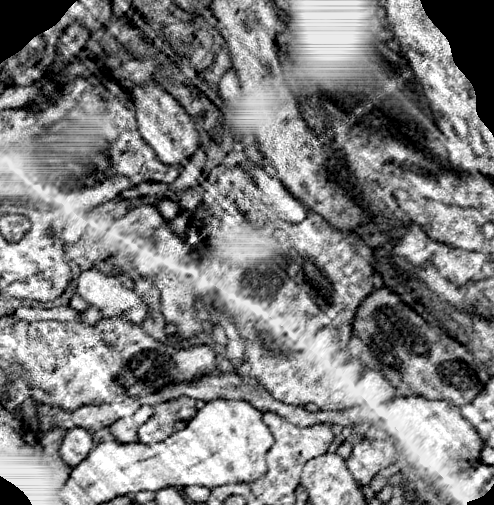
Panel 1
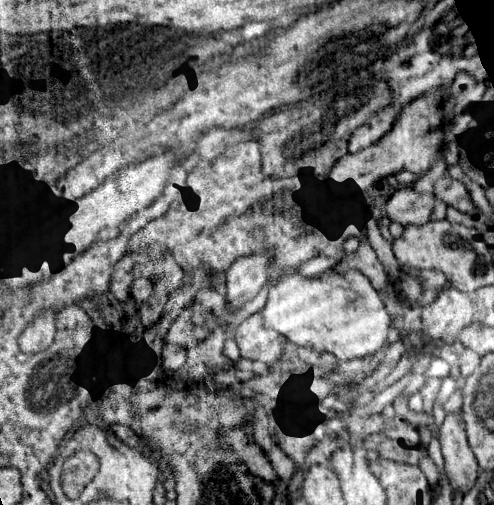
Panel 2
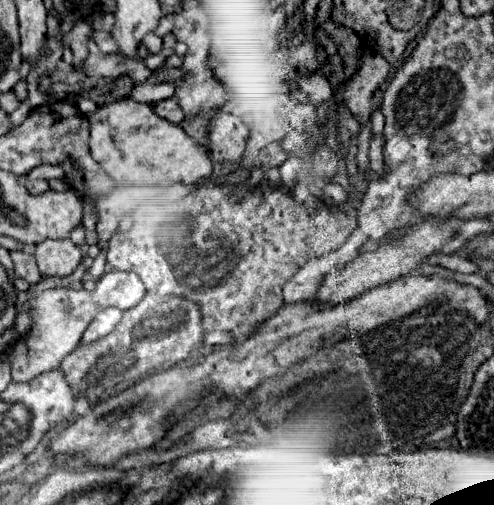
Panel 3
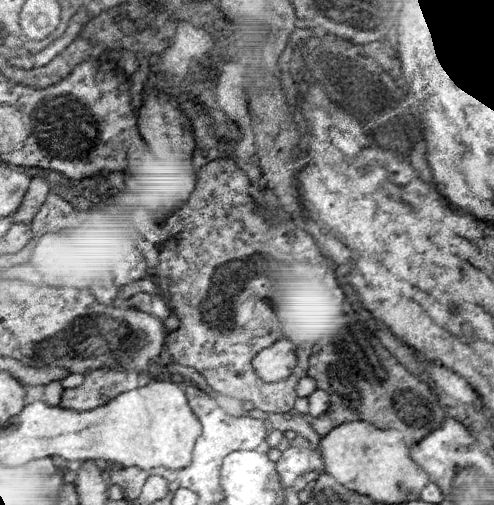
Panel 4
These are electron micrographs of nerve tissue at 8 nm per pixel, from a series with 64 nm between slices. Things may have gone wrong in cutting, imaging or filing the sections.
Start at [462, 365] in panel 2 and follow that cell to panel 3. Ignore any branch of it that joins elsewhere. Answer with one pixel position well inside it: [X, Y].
[6, 102]

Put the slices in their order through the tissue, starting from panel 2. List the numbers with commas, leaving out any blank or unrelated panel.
2, 3, 1, 4

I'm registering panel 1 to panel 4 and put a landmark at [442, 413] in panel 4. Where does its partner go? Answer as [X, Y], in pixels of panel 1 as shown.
[493, 373]

